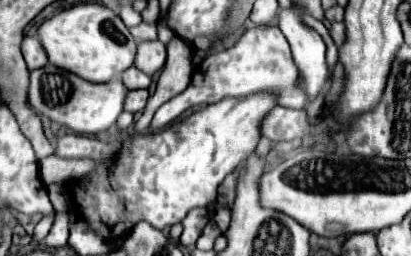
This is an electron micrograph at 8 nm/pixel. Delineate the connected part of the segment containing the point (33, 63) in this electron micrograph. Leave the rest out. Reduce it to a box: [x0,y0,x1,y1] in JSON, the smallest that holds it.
[22,37,48,69]

